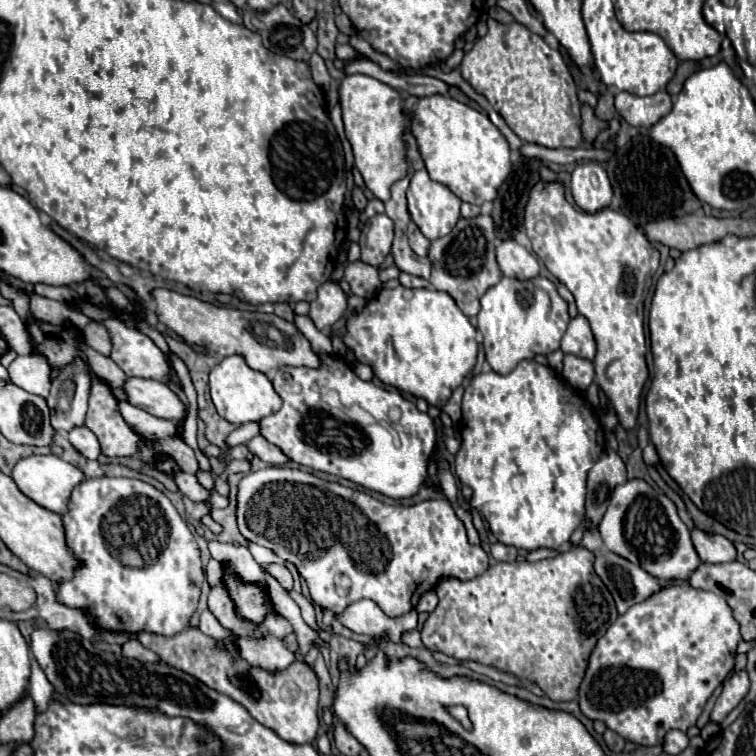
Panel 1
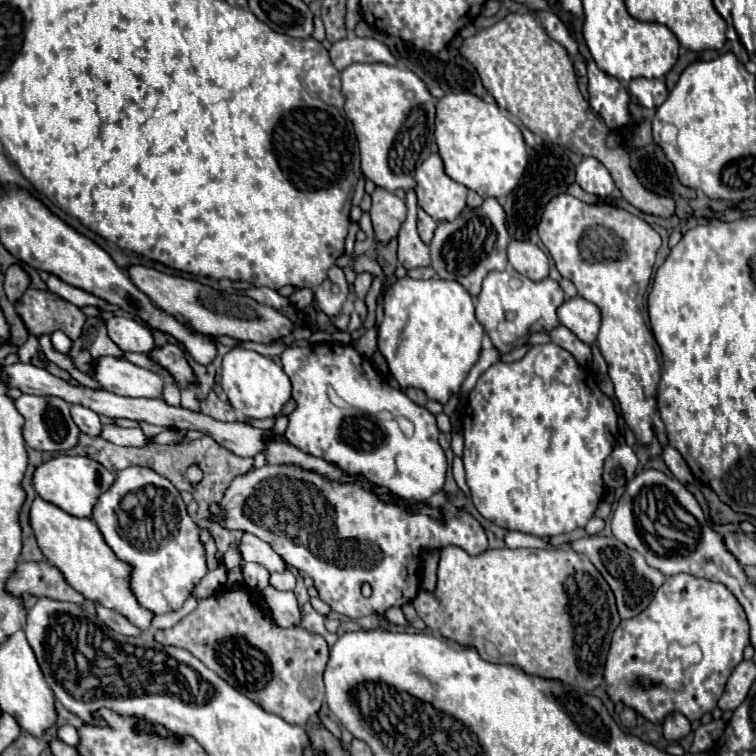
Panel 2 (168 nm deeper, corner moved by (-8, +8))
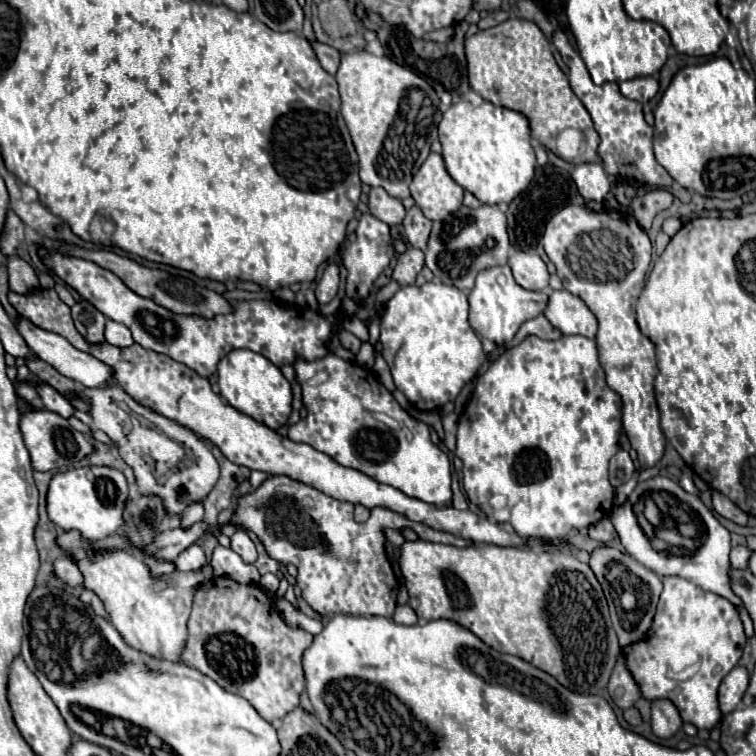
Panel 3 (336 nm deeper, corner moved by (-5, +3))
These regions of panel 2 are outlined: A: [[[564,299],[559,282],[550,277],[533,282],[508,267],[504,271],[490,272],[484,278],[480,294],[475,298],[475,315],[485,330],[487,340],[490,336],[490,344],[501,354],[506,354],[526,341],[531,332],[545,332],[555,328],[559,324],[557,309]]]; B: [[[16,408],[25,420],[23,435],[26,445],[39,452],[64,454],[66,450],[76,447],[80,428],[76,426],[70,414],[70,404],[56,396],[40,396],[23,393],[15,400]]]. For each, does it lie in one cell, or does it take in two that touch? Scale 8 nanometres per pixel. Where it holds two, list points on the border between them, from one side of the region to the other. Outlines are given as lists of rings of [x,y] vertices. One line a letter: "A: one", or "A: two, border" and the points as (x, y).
A: one
B: one

